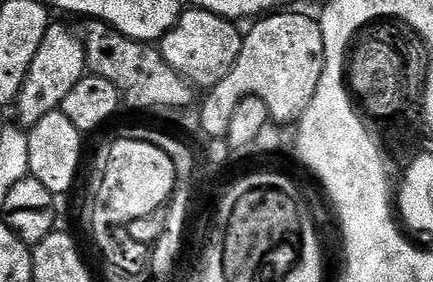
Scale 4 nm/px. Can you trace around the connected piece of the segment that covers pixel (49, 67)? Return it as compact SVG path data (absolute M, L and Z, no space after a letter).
M57 21L50 22L43 37L43 45L39 45L39 53L35 53L35 61L31 61L31 69L27 69L27 77L17 97L16 122L28 129L43 121L47 113L60 108L67 93L71 93L71 89L75 89L75 85L79 85L79 81L85 78L86 74L85 50L81 44L80 34L74 28L72 31Z

